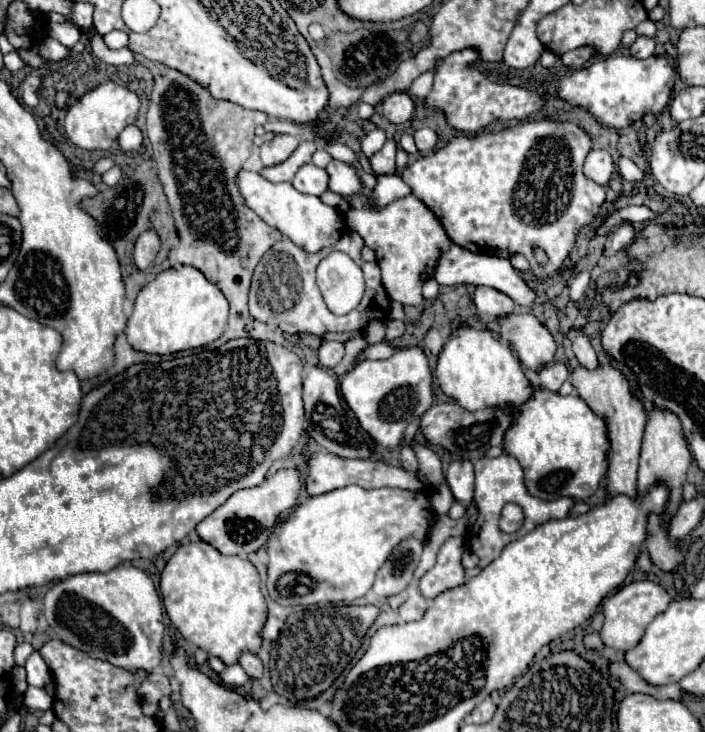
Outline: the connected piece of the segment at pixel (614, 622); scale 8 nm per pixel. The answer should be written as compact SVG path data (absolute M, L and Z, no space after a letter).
M634 581L630 585L624 585L622 589L618 589L614 595L610 595L604 601L604 627L600 631L602 641L606 643L606 647L618 649L618 651L630 651L632 647L638 645L638 641L644 635L646 625L664 609L668 609L672 597L668 595L668 591L654 583L654 581Z

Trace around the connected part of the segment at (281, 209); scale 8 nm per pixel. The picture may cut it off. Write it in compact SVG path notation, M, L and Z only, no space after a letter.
M242 169L236 175L236 185L240 189L240 195L244 197L244 203L268 225L276 227L282 235L286 235L290 241L300 245L302 249L318 251L322 247L330 247L340 239L344 233L344 219L336 207L330 207L320 201L316 195L304 195L292 187L292 183L270 183L260 173L252 173Z

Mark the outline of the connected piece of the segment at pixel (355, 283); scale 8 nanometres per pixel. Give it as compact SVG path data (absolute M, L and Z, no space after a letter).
M330 253L316 269L316 281L328 309L346 315L360 303L364 295L362 269L346 253Z

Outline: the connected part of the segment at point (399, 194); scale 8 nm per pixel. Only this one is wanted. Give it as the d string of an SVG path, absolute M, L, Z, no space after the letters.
M382 175L382 177L378 177L376 189L374 189L370 201L372 201L374 209L380 209L380 207L390 205L396 199L408 197L410 193L412 193L412 189L402 181L400 175Z

